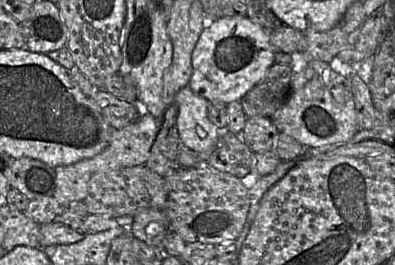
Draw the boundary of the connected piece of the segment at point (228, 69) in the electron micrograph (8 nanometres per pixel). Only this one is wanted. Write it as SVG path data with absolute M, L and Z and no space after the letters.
M246 17L217 19L204 28L192 52L189 87L209 103L229 104L241 98L265 77L275 63L269 31Z

